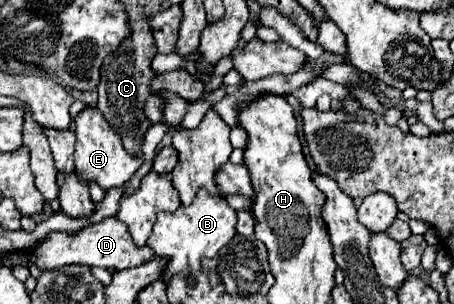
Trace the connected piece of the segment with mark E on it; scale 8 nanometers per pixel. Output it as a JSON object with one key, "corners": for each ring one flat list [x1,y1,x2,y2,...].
{"corners":[[87,108,77,114,75,118,75,134,77,134,77,146,75,146,75,172,85,180,85,184,97,182,103,190,123,186,131,180,131,176,141,168,143,158,131,156,123,144,117,132,107,124,103,114,97,108]]}

